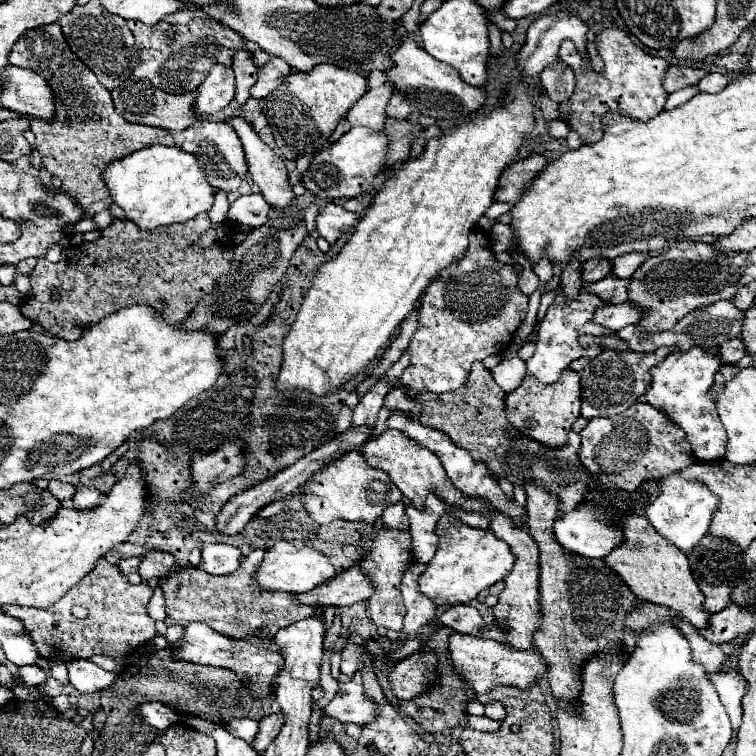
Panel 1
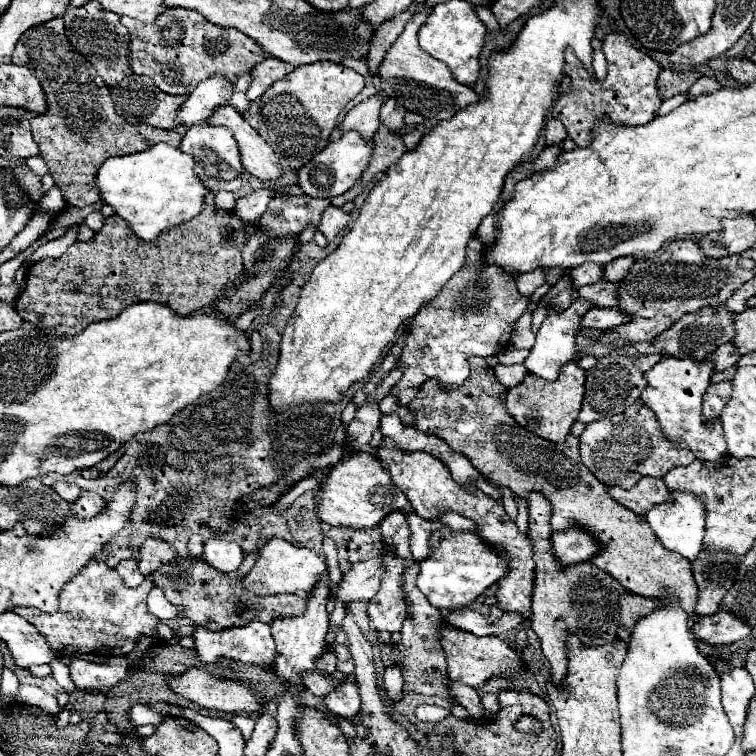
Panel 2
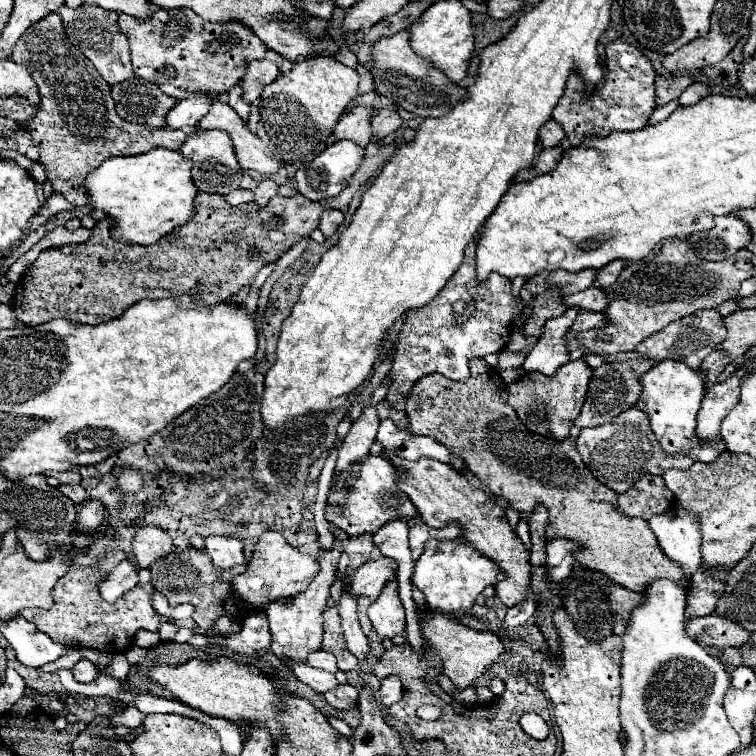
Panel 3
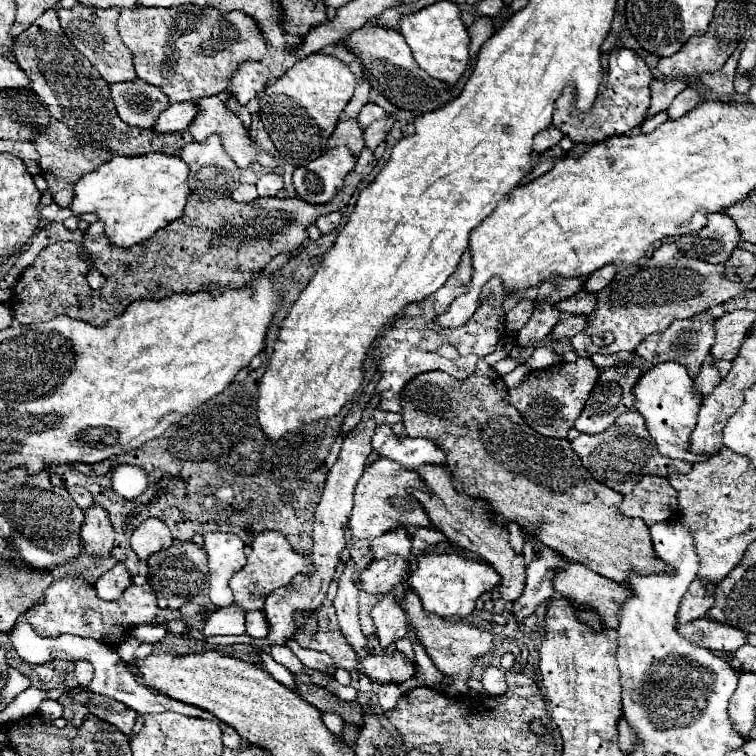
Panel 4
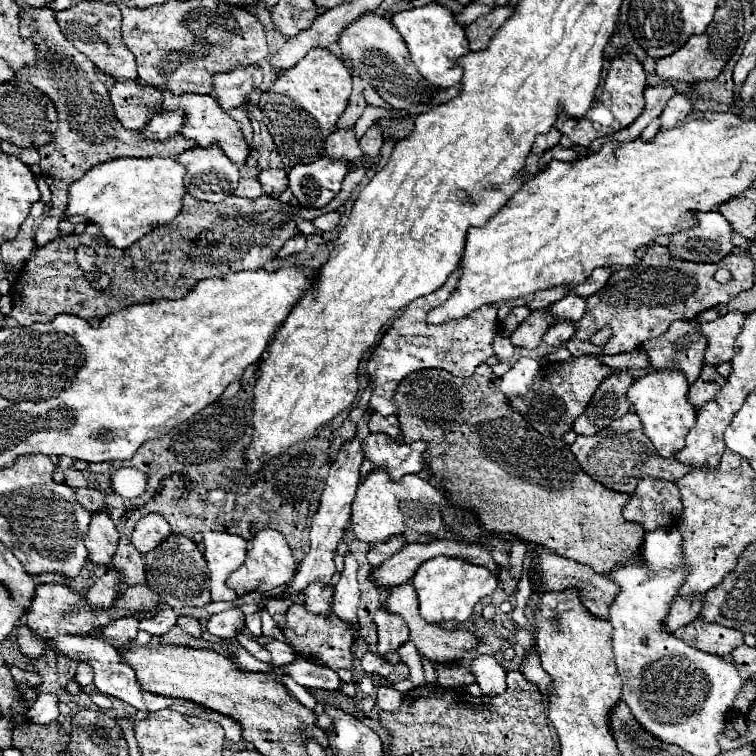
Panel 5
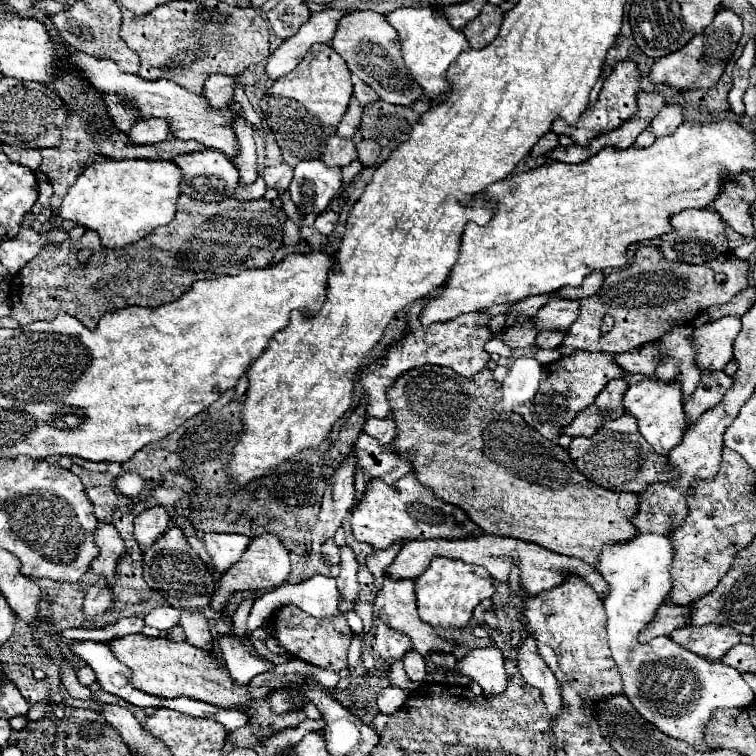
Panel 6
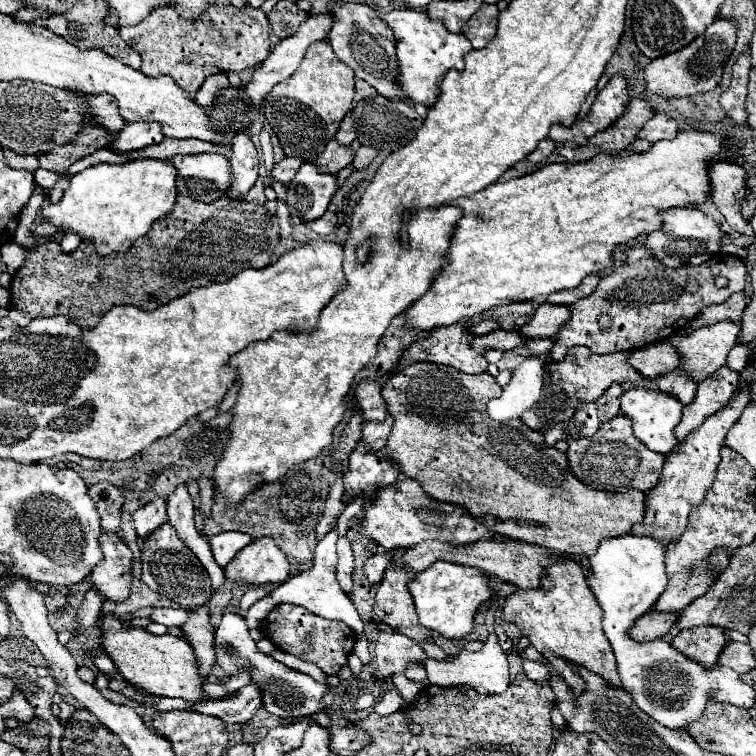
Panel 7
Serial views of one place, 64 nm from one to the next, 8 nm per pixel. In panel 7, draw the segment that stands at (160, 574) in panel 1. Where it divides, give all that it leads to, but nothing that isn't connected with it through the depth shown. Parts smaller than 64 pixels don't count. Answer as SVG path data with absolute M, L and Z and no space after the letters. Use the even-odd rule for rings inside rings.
M156 498L156 500L148 502L134 514L136 534L142 540L146 540L156 528L160 528L166 522L168 522L168 516L166 516L166 500L164 498Z

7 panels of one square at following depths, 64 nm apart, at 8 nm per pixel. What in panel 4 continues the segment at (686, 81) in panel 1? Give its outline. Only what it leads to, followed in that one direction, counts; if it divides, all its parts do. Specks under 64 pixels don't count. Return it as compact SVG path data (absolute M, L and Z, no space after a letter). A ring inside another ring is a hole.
M670 78L670 80L654 80L652 82L652 104L650 104L650 110L648 110L648 116L668 108L672 104L672 100L686 88L688 84L684 80L678 80L678 78Z

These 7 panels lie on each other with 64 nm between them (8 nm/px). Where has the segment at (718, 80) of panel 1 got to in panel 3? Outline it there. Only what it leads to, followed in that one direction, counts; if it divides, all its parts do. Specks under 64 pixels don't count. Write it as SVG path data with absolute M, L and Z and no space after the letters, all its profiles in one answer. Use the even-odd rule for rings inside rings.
M696 80L692 86L686 88L686 92L680 96L680 106L688 106L688 104L696 104L698 100L702 100L704 96L710 94L710 86L706 82Z

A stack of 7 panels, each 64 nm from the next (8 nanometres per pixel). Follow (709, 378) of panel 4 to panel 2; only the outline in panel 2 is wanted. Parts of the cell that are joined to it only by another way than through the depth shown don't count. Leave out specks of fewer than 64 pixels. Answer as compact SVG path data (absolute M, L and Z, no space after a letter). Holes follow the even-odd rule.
M728 342L728 344L722 344L720 348L716 348L708 356L708 360L712 360L716 364L716 372L720 372L720 370L724 370L728 366L734 366L740 360L740 354L738 354L736 346L732 342Z

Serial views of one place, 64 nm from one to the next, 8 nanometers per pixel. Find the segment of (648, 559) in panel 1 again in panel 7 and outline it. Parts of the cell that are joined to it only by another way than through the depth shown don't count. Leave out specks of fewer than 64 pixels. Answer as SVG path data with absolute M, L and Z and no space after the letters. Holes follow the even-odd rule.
M412 364L396 372L382 388L388 412L394 418L392 436L384 448L386 456L394 460L408 478L418 480L418 484L432 498L440 502L460 504L476 520L480 520L482 516L492 516L502 522L512 520L506 526L492 528L492 532L500 536L546 546L558 554L590 558L604 538L630 534L632 524L644 518L644 494L638 490L614 494L594 490L580 482L570 472L566 454L556 450L554 446L546 446L540 432L528 428L520 418L516 418L514 424L498 424L488 416L488 400L500 394L502 388L488 372L468 376L440 364ZM520 522L526 522L526 528L516 528L516 524Z

